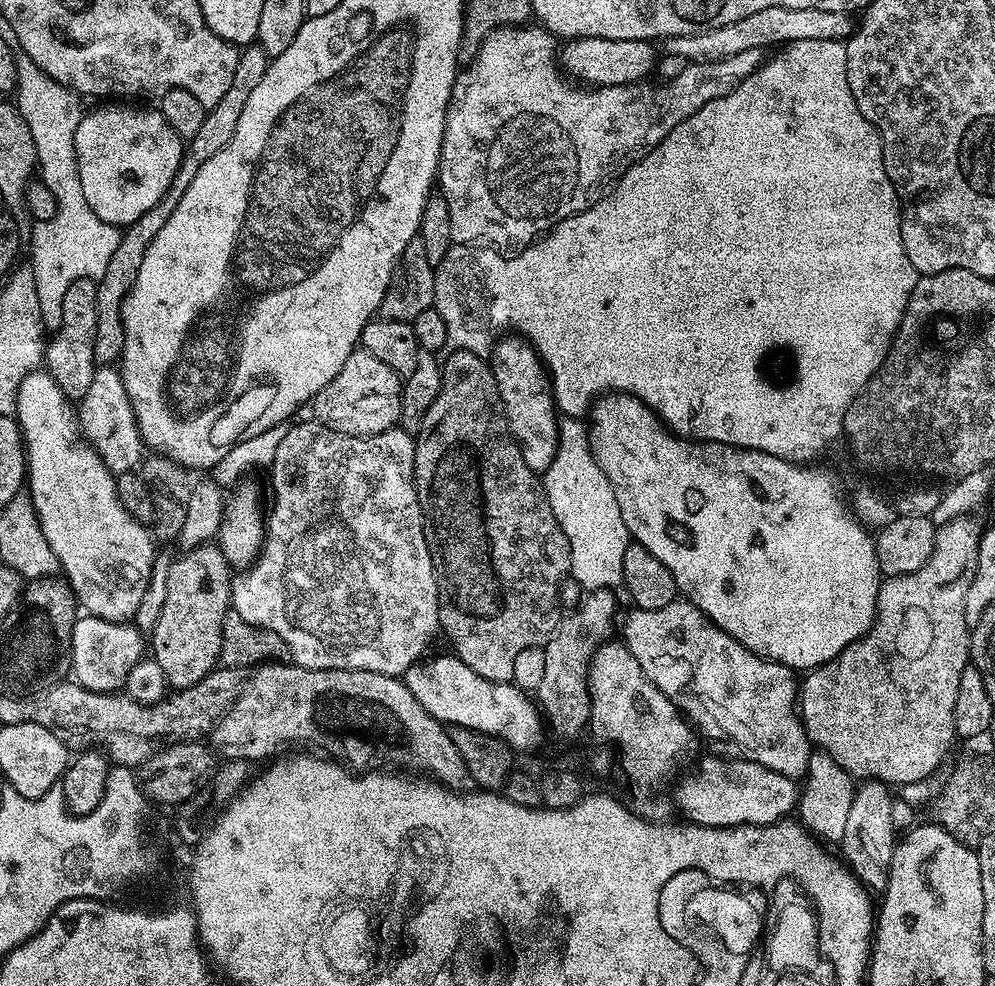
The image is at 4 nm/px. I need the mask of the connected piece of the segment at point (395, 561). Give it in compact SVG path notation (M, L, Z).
M319 422L312 424L293 423L288 429L286 438L278 445L275 451L273 462L267 469L268 476L272 479L272 509L267 509L266 523L264 526L264 547L260 549L260 555L256 557L254 563L247 570L235 577L232 582L232 603L231 611L243 618L247 623L254 626L264 627L266 630L273 631L282 638L288 647L288 656L301 668L349 668L350 670L374 670L374 674L386 674L397 678L403 677L404 671L412 664L417 663L425 655L424 647L431 640L432 635L437 635L440 619L438 618L438 586L436 585L436 571L432 565L432 555L428 549L428 533L426 531L426 521L424 511L420 509L420 499L416 493L416 475L414 474L414 454L416 453L416 441L413 433L405 432L400 426L393 426L384 432L379 432L373 436L347 436L341 432L335 432L334 429L326 427Z

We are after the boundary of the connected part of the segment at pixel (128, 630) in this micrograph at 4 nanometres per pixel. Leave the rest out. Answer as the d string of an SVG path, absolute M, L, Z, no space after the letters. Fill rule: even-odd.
M84 614L77 617L71 632L71 650L70 668L78 684L91 692L115 693L125 685L130 671L143 659L146 640L137 626L129 621L108 620Z

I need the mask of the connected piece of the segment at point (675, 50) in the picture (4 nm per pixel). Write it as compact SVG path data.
M770 6L770 10L758 10L758 14L749 14L738 22L730 22L730 26L718 26L718 30L706 30L702 34L686 34L685 36L670 36L663 41L662 47L672 56L677 56L680 62L701 64L707 60L725 60L731 56L742 54L746 50L775 49L777 46L787 46L795 40L842 40L847 41L854 31L854 20L849 13L834 10L786 10L786 6Z

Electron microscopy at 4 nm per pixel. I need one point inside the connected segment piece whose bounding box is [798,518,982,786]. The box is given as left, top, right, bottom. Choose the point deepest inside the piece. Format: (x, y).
(884, 709)

